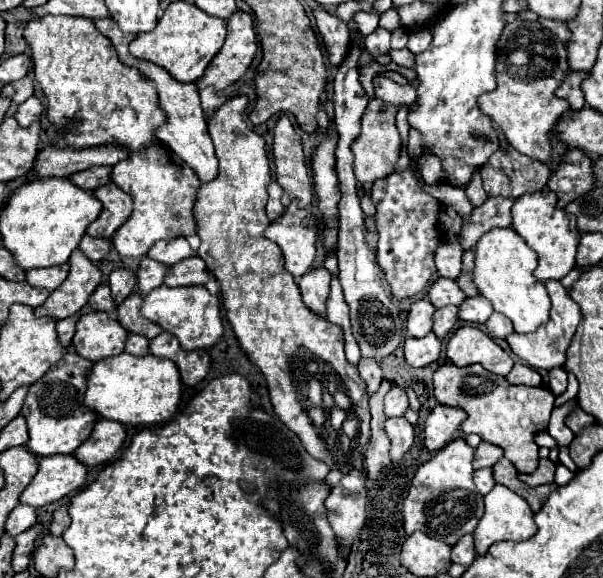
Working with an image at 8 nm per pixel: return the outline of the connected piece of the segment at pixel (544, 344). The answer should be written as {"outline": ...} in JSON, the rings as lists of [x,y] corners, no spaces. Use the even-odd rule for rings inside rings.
{"outline":[[[547,281],[545,283],[547,291],[549,291],[549,297],[551,297],[551,311],[549,311],[549,321],[543,323],[543,327],[535,329],[533,333],[525,333],[525,335],[519,335],[519,333],[511,333],[505,341],[509,343],[511,351],[521,357],[527,365],[531,367],[537,367],[537,369],[553,369],[553,367],[563,367],[565,363],[565,351],[567,347],[571,345],[571,339],[575,335],[575,329],[581,321],[581,311],[577,307],[577,303],[569,297],[567,289],[559,283],[559,281]]]}

